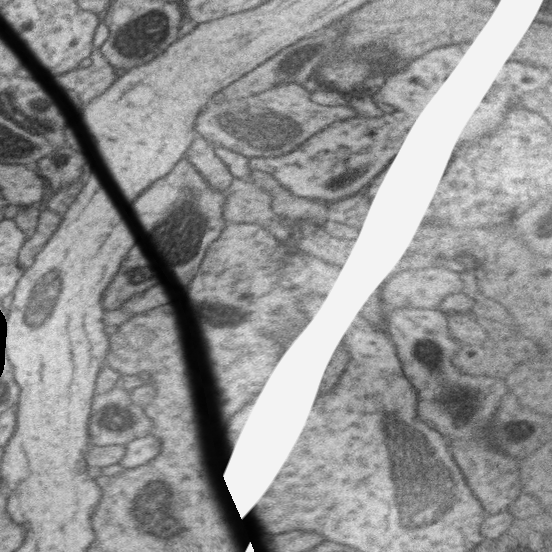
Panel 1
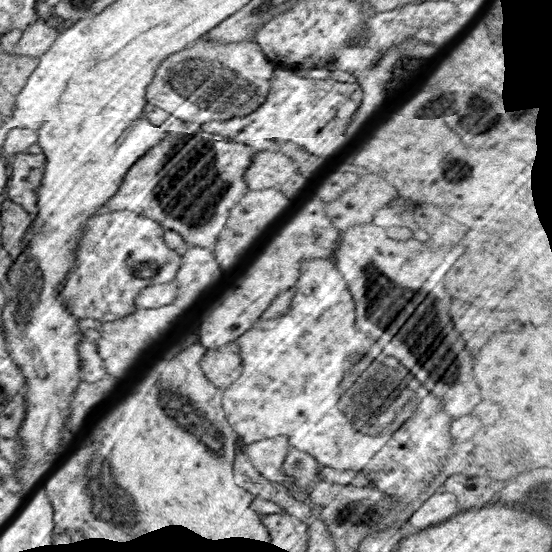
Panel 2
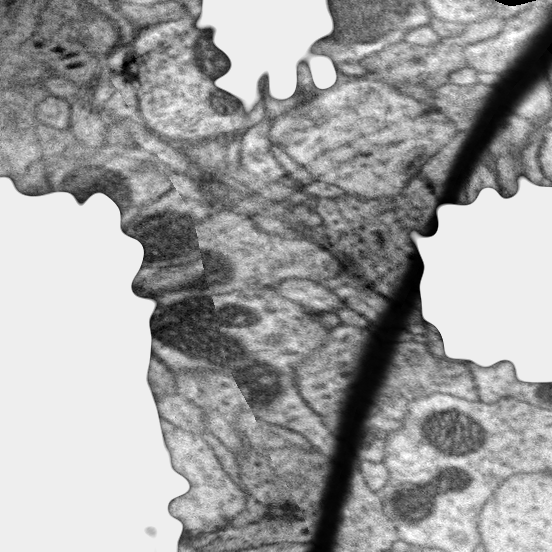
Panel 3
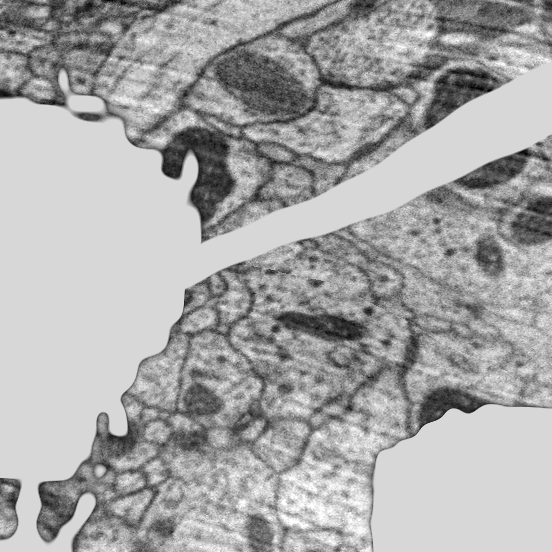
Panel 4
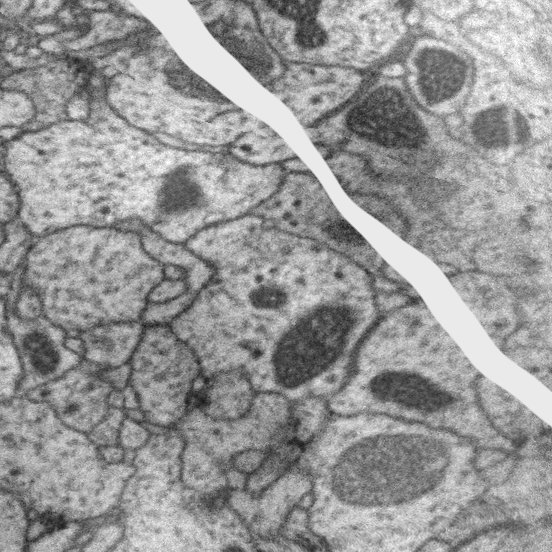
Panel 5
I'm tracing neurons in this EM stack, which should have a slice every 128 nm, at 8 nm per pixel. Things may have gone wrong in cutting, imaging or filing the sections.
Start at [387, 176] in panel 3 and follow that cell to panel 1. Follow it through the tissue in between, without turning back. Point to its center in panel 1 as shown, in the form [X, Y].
[276, 122]

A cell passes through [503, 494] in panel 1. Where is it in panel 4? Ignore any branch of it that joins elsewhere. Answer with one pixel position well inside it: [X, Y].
[463, 400]

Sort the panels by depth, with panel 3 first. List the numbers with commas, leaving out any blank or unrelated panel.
3, 5, 4, 2, 1

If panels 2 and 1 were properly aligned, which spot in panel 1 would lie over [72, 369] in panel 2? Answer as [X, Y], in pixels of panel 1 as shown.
[77, 371]

